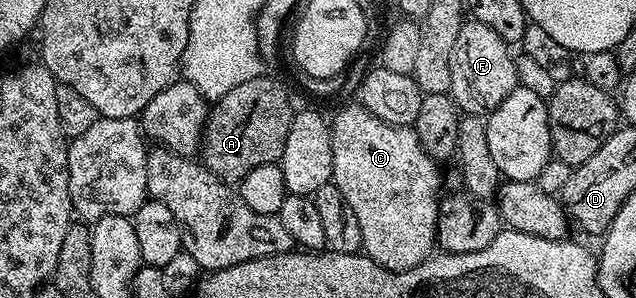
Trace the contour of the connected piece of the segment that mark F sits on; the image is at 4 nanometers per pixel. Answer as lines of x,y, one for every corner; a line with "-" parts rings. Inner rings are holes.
475,19
465,20
464,26
458,31
458,39
454,42
454,53
450,59
450,83
452,84
450,96
461,114
487,118
488,114
493,113
502,103
502,99
510,95
510,91
518,88
516,58
513,50
508,49
511,49
509,42
503,41
495,31
490,31
486,23

